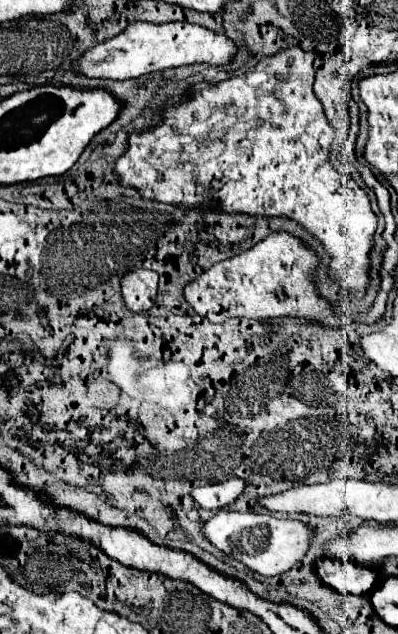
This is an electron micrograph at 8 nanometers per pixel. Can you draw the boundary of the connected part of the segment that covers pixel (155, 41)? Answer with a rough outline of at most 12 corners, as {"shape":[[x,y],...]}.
{"shape":[[188,21],[130,23],[74,69],[132,79],[226,65],[238,47]]}

